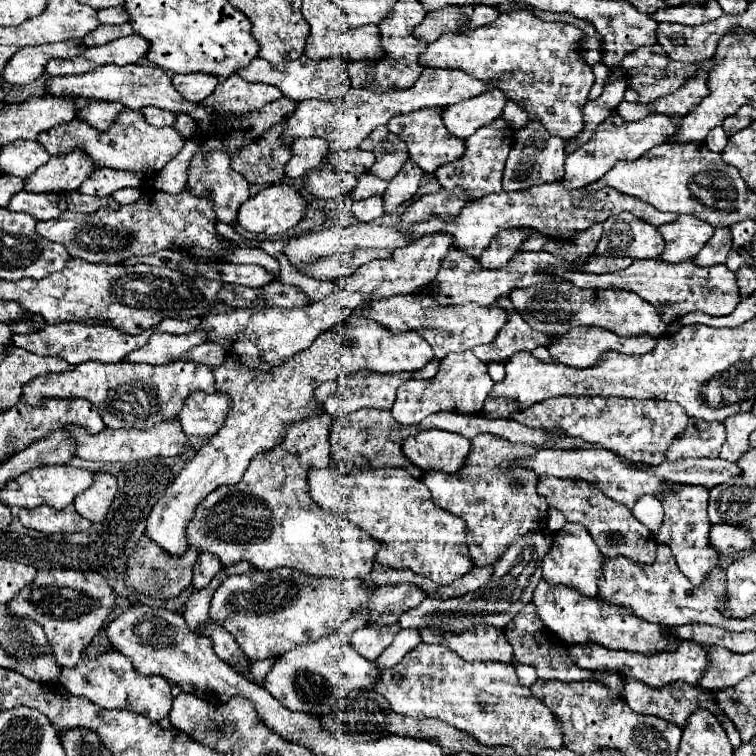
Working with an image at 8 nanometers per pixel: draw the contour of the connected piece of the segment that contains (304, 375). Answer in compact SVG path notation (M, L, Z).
M357 308L349 316L347 332L353 338L353 344L343 348L333 340L333 334L321 334L311 348L299 352L285 360L279 368L261 374L245 368L235 358L227 356L225 364L213 370L217 392L225 392L231 398L231 408L227 414L227 422L221 430L187 462L183 472L175 478L171 488L163 498L153 506L149 514L145 534L151 542L155 542L161 550L171 556L183 556L187 550L187 524L191 516L195 516L195 508L219 486L235 486L247 464L257 454L271 452L279 440L283 440L283 432L287 424L305 420L313 416L313 412L321 412L321 404L315 400L315 388L325 380L337 380L339 376L353 374L359 370L371 372L413 372L423 368L433 358L433 348L417 334L417 332L399 332L393 334L387 328L381 328L369 318L363 318Z

